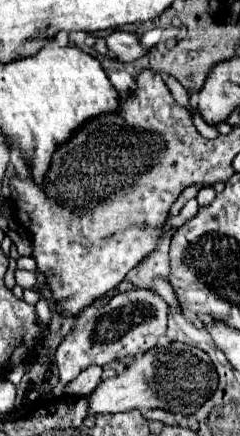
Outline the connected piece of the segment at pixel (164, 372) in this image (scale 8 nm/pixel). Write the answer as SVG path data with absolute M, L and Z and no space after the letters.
M163 342L161 346L145 352L143 358L137 358L123 374L103 380L89 396L89 412L105 414L163 408L173 414L189 416L197 412L215 390L217 372L211 358L203 350L183 342Z

